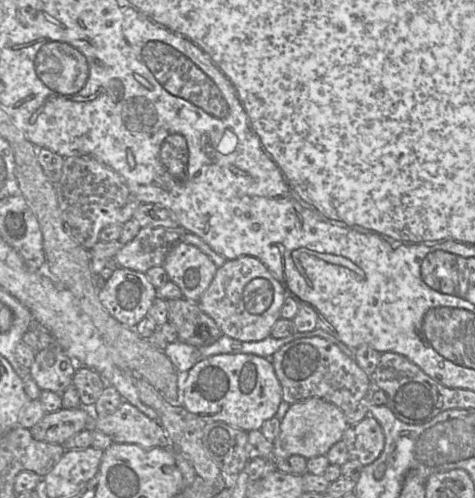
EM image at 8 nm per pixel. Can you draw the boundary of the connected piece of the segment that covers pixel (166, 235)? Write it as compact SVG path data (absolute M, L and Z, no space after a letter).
M141 227L137 235L116 253L114 262L117 267L128 268L137 272L145 273L148 269L161 266L172 247L181 241L187 232L183 227Z

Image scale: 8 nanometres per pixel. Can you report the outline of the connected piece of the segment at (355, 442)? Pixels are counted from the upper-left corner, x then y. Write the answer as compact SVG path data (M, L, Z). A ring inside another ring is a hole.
M368 415L357 424L349 425L342 436L342 441L347 447L349 460L357 460L363 466L367 466L380 456L385 436L379 422Z

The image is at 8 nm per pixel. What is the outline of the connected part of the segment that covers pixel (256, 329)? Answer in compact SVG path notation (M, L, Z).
M242 256L226 260L198 300L200 309L214 320L222 334L242 342L255 342L270 336L272 327L281 318L281 308L285 301L285 291L280 282L267 267L253 256Z

